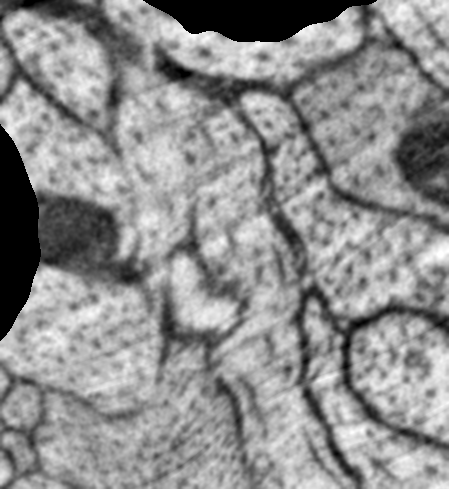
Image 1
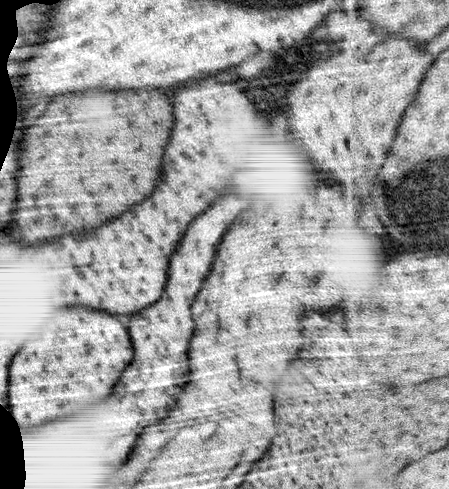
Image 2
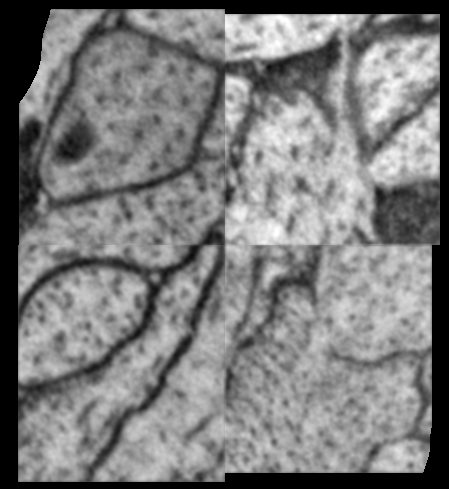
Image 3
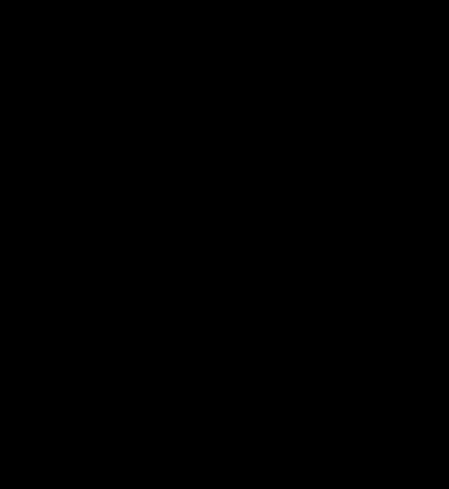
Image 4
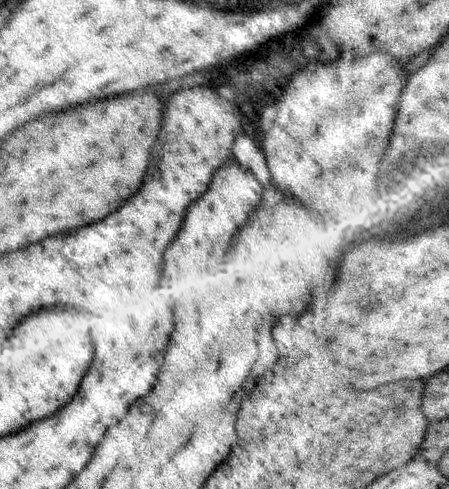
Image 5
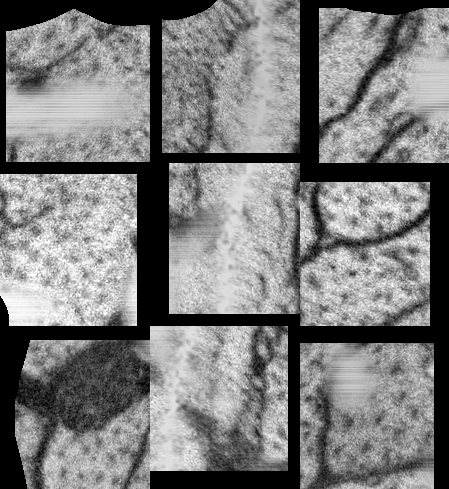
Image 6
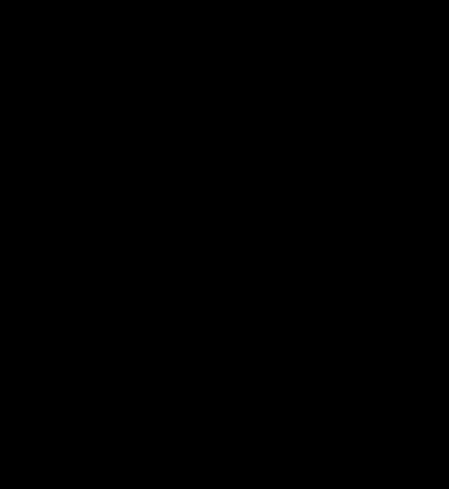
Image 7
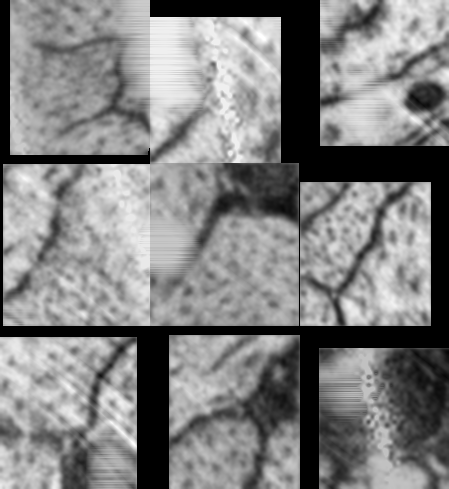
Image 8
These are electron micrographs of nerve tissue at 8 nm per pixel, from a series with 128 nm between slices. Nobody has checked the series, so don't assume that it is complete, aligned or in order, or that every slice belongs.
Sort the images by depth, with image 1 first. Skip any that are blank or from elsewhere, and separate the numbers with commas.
1, 3, 6, 2, 5, 8

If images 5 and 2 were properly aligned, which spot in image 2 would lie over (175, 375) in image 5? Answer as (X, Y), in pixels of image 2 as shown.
(207, 371)

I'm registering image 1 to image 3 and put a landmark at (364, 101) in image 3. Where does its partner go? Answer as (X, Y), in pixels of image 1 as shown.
(128, 109)

